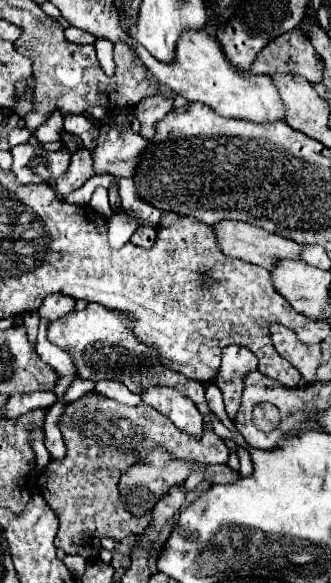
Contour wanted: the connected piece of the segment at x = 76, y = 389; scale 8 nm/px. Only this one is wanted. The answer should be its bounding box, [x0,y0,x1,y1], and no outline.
[64,379,95,402]

